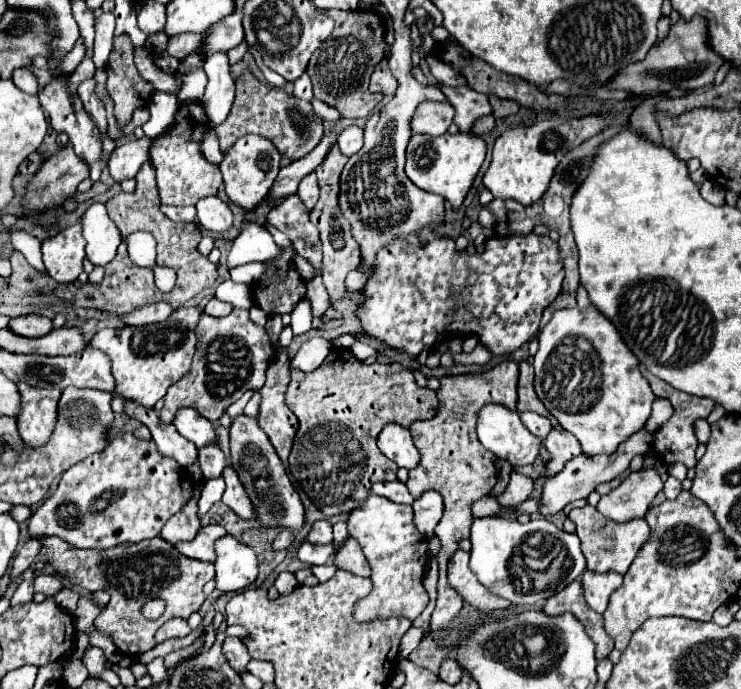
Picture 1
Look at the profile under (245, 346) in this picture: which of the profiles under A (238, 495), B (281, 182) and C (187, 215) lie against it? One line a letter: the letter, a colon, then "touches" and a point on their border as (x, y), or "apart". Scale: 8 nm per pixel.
A: apart
B: apart
C: apart

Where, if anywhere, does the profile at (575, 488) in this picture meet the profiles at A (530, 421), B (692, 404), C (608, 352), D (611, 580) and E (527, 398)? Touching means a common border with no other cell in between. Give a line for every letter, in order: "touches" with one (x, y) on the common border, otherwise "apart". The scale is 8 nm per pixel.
A: apart
B: touches (651, 442)
C: touches (617, 446)
D: apart
E: apart

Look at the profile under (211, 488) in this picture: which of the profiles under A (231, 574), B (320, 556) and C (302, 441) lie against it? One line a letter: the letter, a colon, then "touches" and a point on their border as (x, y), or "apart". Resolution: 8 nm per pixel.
A: apart
B: apart
C: apart

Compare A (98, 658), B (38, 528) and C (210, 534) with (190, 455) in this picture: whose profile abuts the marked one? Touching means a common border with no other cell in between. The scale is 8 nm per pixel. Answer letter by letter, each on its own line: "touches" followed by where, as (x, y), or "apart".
A: apart
B: touches (166, 455)
C: apart

